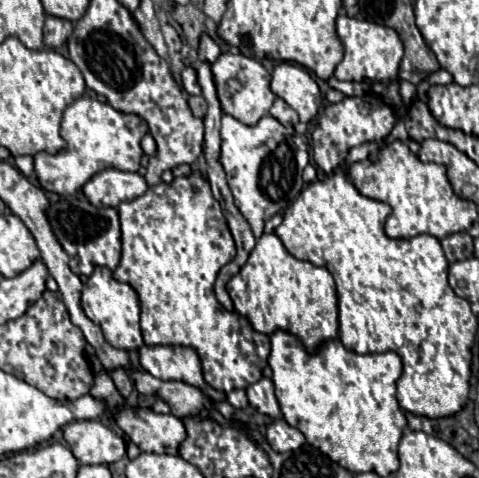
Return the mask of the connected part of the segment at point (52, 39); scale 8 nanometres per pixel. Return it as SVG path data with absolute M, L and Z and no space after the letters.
M46 16L44 24L44 44L50 48L60 48L66 44L68 36L72 34L72 22L56 16Z

